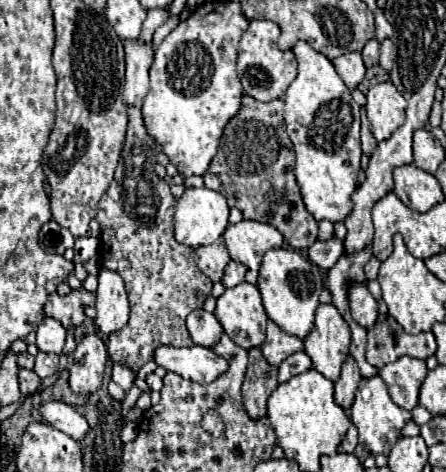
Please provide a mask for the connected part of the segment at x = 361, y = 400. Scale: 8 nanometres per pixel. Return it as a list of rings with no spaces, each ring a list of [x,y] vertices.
[[[376,375],[372,379],[362,379],[360,387],[356,391],[356,399],[352,405],[352,423],[358,427],[358,435],[360,435],[360,445],[364,447],[364,451],[372,453],[372,455],[388,455],[394,447],[394,443],[400,439],[400,431],[402,427],[412,419],[412,413],[398,407],[390,395],[388,389],[384,385],[384,381]]]

